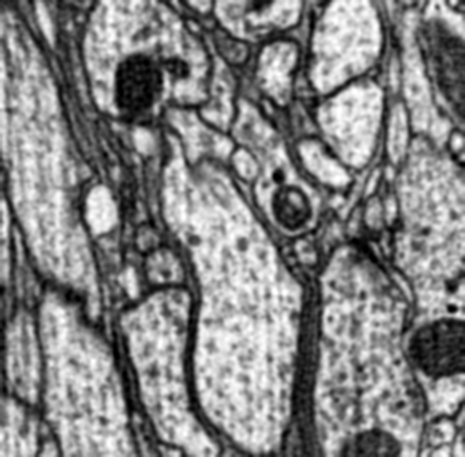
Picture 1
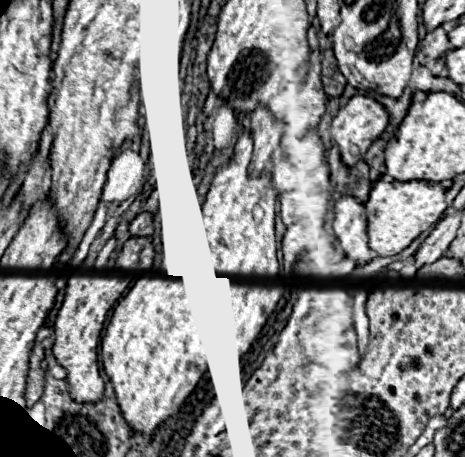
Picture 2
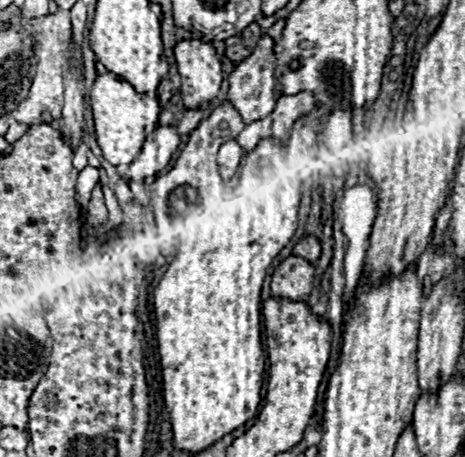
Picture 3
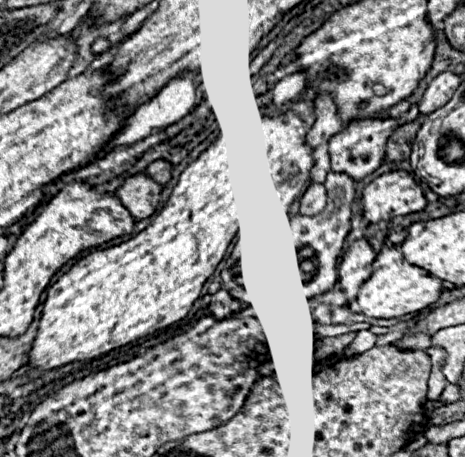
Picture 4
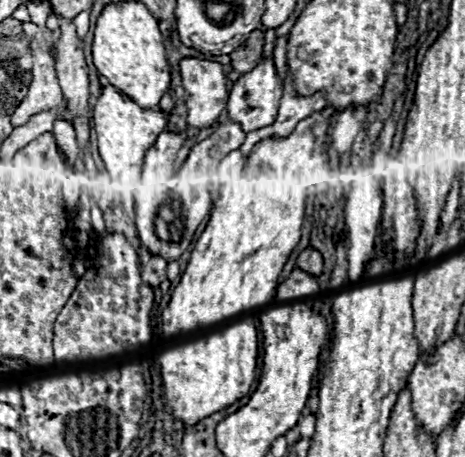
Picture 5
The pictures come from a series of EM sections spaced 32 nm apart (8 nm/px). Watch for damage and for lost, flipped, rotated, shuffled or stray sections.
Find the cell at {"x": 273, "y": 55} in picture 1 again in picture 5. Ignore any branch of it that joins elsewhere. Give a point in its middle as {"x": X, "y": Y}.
{"x": 205, "y": 86}

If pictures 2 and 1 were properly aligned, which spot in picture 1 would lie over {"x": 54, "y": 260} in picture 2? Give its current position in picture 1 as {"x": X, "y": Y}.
{"x": 86, "y": 312}

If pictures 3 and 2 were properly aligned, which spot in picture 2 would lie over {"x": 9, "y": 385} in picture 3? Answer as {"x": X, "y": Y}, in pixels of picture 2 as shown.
{"x": 347, "y": 451}

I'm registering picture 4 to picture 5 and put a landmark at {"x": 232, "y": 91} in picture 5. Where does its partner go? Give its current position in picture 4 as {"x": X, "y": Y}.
{"x": 375, "y": 169}

